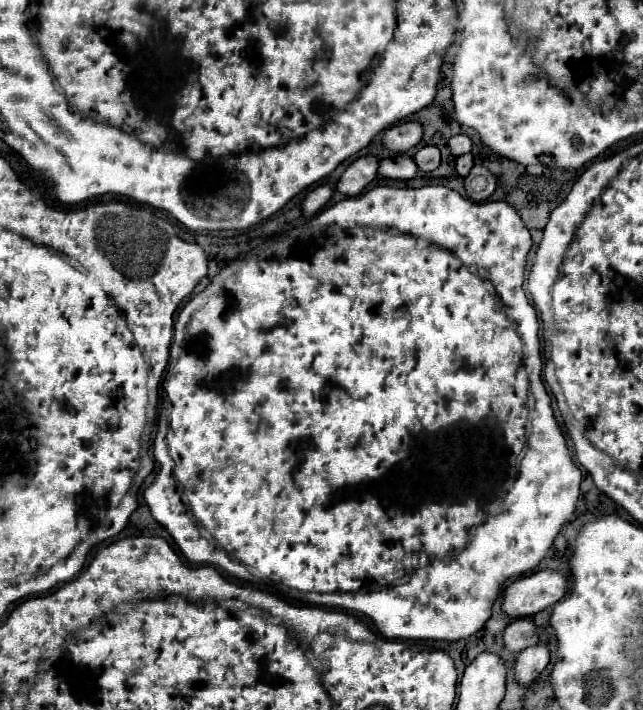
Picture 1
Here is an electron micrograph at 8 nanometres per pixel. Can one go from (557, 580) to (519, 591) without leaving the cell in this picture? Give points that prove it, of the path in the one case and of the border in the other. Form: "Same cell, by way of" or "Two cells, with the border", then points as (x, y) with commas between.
Same cell, by way of (538, 578)

